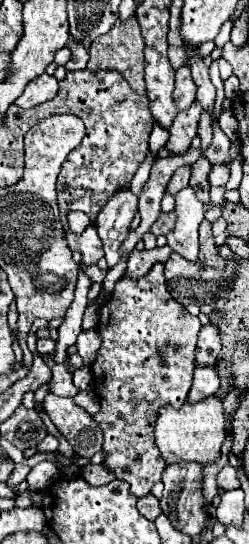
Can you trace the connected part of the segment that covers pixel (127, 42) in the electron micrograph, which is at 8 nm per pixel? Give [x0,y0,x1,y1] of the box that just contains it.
[87,17,145,95]

